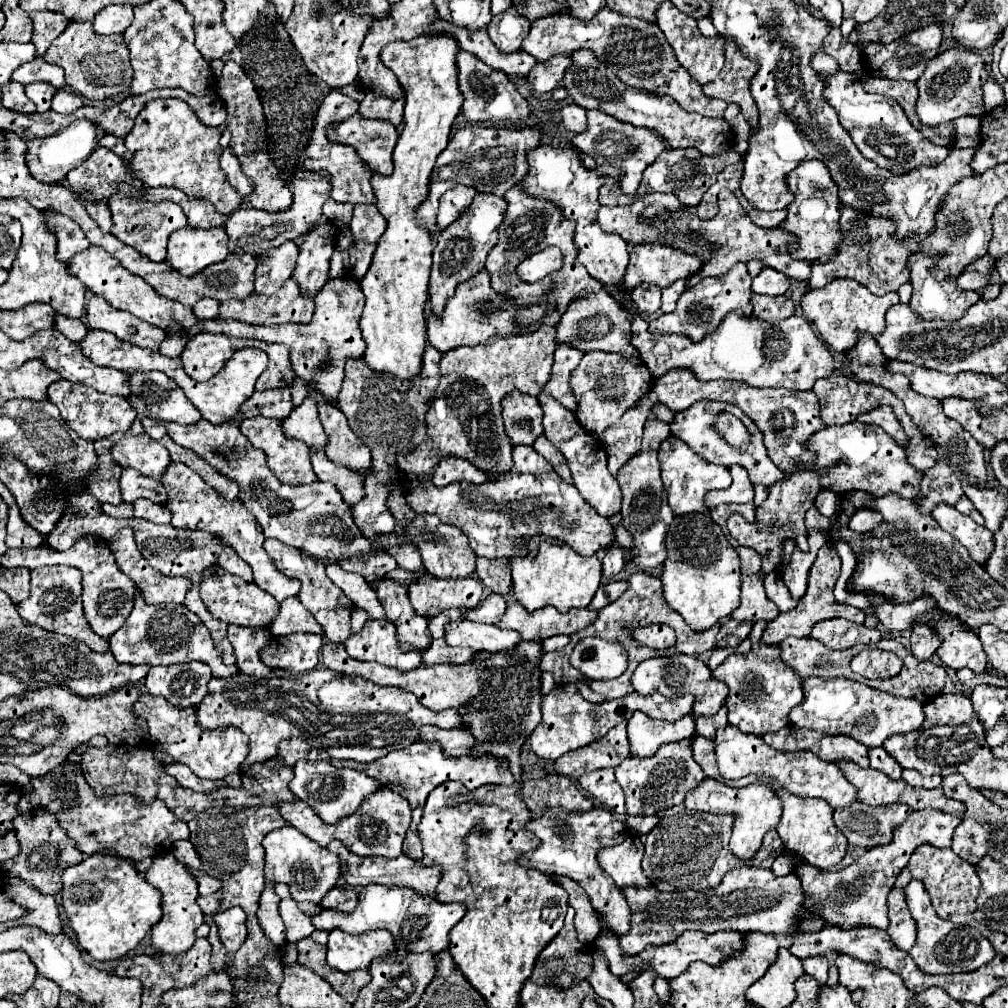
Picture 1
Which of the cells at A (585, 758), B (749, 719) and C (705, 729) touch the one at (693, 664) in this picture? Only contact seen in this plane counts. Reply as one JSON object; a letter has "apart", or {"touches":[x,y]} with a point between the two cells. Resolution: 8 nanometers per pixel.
{"A":"apart","B":{"touches":[724,683]},"C":{"touches":[709,715]}}

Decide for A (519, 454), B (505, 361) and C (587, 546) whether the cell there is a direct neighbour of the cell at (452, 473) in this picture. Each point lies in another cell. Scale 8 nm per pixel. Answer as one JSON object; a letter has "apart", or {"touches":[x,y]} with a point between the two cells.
{"A":"apart","B":{"touches":[463,459]},"C":{"touches":[461,480]}}

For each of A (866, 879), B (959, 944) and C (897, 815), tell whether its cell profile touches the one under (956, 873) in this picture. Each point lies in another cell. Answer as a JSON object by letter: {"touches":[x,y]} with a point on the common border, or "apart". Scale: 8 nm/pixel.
{"A":{"touches":[927,844]},"B":{"touches":[936,910]},"C":"apart"}

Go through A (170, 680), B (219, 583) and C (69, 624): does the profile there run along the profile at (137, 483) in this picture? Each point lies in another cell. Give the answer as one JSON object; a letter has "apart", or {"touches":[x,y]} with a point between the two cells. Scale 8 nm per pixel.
{"A":"apart","B":"apart","C":"apart"}

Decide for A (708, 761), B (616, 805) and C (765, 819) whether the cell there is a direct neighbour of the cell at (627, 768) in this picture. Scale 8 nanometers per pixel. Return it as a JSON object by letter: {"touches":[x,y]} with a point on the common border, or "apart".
{"A":{"touches":[694,759]},"B":{"touches":[622,789]},"C":{"touches":[692,789]}}

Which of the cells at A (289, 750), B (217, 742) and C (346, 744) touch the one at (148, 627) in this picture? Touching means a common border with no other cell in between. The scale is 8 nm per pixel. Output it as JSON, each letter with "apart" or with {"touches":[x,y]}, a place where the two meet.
{"A":"apart","B":"apart","C":{"touches":[224,677]}}

